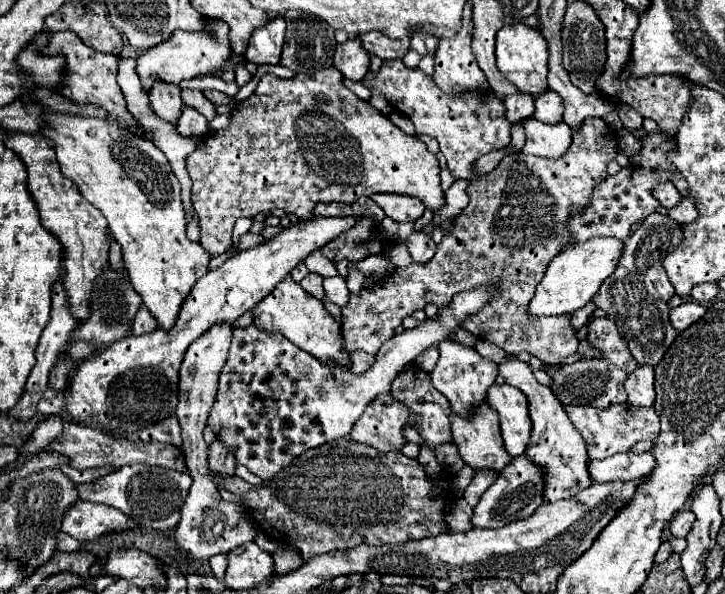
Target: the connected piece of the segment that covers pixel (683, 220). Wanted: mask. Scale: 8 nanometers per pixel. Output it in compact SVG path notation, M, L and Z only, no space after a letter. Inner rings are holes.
M682 199L674 209L668 211L668 215L678 221L680 225L686 225L686 223L694 223L698 211L696 211L696 205L690 201L690 199Z

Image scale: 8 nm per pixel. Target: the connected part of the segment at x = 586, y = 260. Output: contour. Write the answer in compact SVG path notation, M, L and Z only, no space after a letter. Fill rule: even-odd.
M594 237L586 243L580 243L572 249L564 249L556 255L556 259L548 265L542 281L536 287L536 293L532 301L528 303L528 313L532 317L542 317L542 315L566 315L572 313L596 295L600 289L602 281L606 275L614 273L614 267L620 259L622 253L622 241L614 237Z

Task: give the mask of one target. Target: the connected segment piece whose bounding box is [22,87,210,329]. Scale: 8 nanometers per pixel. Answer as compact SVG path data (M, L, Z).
M24 87L22 103L28 111L28 115L36 115L44 119L42 135L54 143L54 151L60 163L62 173L76 183L84 199L88 199L94 207L102 211L102 215L108 219L108 227L116 241L122 247L124 263L130 273L132 287L142 295L144 305L150 309L150 313L156 317L158 325L164 329L170 329L176 323L180 305L184 297L190 293L192 285L206 275L210 255L202 249L202 245L192 243L186 237L186 225L184 225L184 209L180 199L180 183L170 171L170 163L166 163L164 153L148 139L134 137L128 131L122 131L118 127L112 127L110 123L94 117L80 117L80 115L68 115L54 111L50 107L44 107L34 99L34 91Z

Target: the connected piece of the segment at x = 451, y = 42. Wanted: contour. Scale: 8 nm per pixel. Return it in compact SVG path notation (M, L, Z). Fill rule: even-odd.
M466 3L466 11L462 13L462 33L456 35L456 39L438 39L436 49L436 65L434 65L434 83L446 91L460 91L460 89L480 89L486 87L486 77L482 75L476 57L470 49L470 37L472 37L472 5Z

